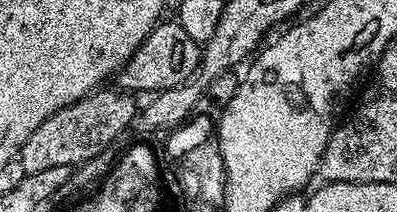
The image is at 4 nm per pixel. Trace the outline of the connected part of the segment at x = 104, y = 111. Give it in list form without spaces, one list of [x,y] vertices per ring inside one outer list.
[[[97,90],[83,96],[78,102],[58,110],[30,138],[26,138],[20,147],[18,158],[22,162],[25,173],[38,170],[54,170],[54,166],[66,166],[75,169],[75,164],[84,164],[92,160],[111,140],[116,140],[128,128],[128,123],[138,116],[138,104],[131,95],[123,90],[104,92]]]

